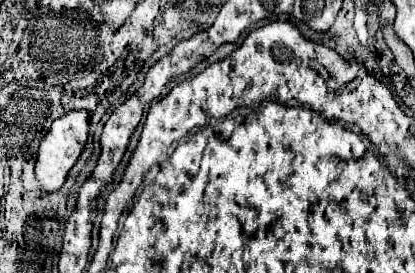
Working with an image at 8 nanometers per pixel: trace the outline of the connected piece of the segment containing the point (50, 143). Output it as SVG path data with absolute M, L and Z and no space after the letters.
M75 110L75 112L69 112L61 118L57 118L53 122L53 126L49 128L49 132L45 134L41 146L39 146L39 152L37 152L37 162L35 162L35 178L41 186L41 190L45 192L55 192L63 186L69 170L73 168L73 164L77 162L85 142L87 142L87 128L89 124L89 114L85 110Z

